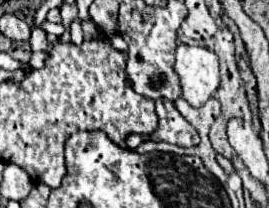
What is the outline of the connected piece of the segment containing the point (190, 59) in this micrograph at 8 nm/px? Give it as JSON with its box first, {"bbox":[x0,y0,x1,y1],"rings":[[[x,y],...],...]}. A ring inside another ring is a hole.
{"bbox":[174,44,218,108],"rings":[[[178,44],[174,70],[180,76],[182,98],[194,108],[204,106],[218,90],[218,56],[206,48]]]}

